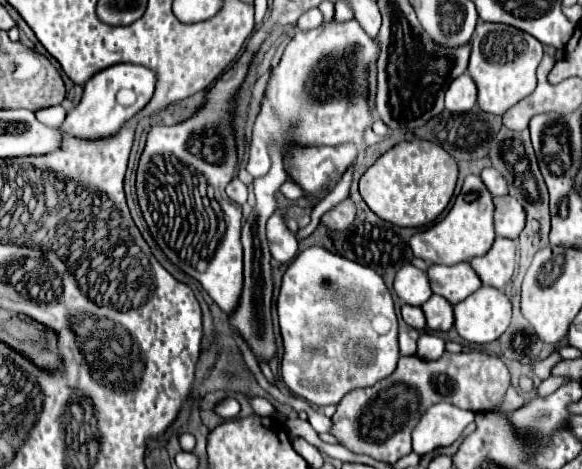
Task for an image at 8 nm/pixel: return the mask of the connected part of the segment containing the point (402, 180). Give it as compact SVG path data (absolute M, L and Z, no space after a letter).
M403 141L381 155L361 177L359 193L367 207L383 221L399 227L425 227L449 205L457 183L457 163L439 145L429 141Z

